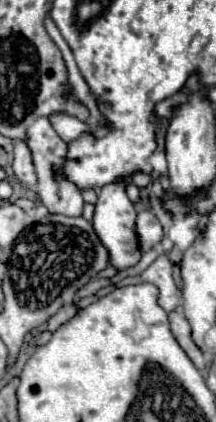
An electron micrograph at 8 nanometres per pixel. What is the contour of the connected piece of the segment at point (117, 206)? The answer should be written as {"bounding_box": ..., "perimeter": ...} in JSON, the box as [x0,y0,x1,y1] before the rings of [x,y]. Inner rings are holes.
{"bounding_box":[92,182,140,272],"perimeter":[[[116,182],[116,184],[106,184],[98,192],[98,202],[92,218],[94,230],[102,244],[106,244],[106,250],[110,252],[110,266],[114,266],[118,272],[134,266],[140,260],[140,248],[138,248],[138,236],[134,230],[136,224],[136,210],[132,202],[126,196],[126,184]]]}

